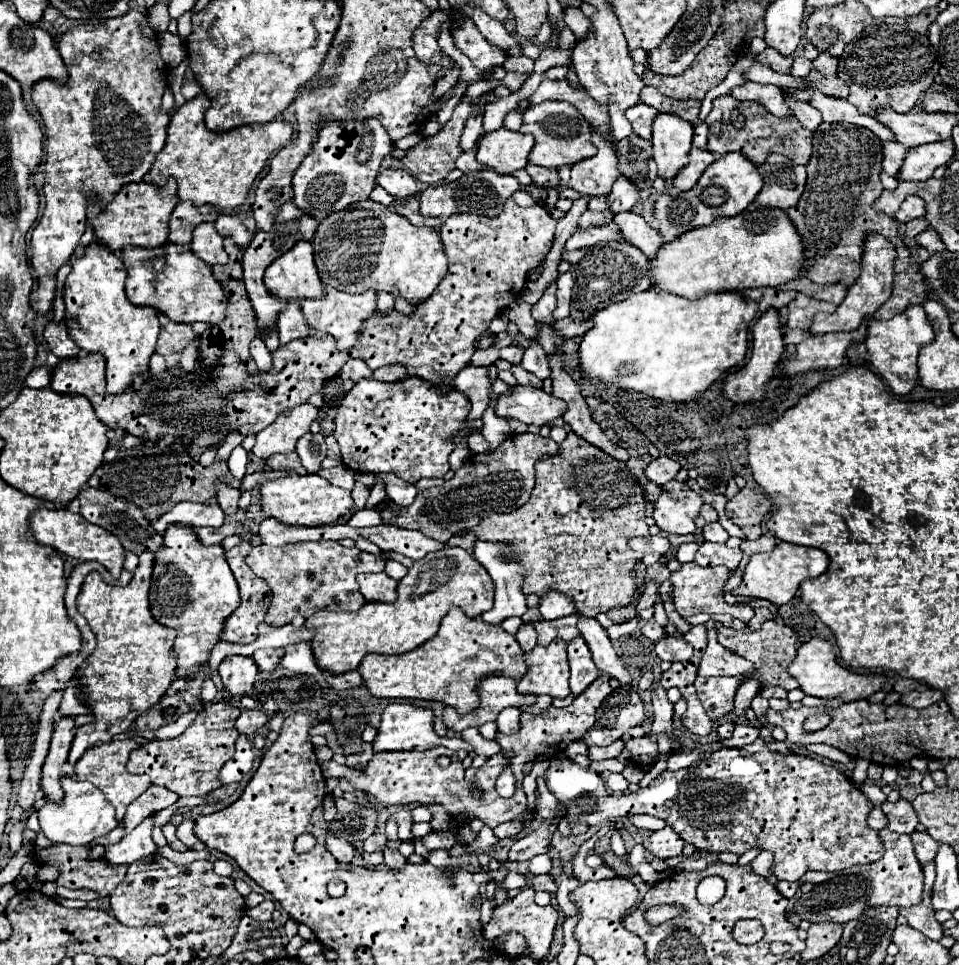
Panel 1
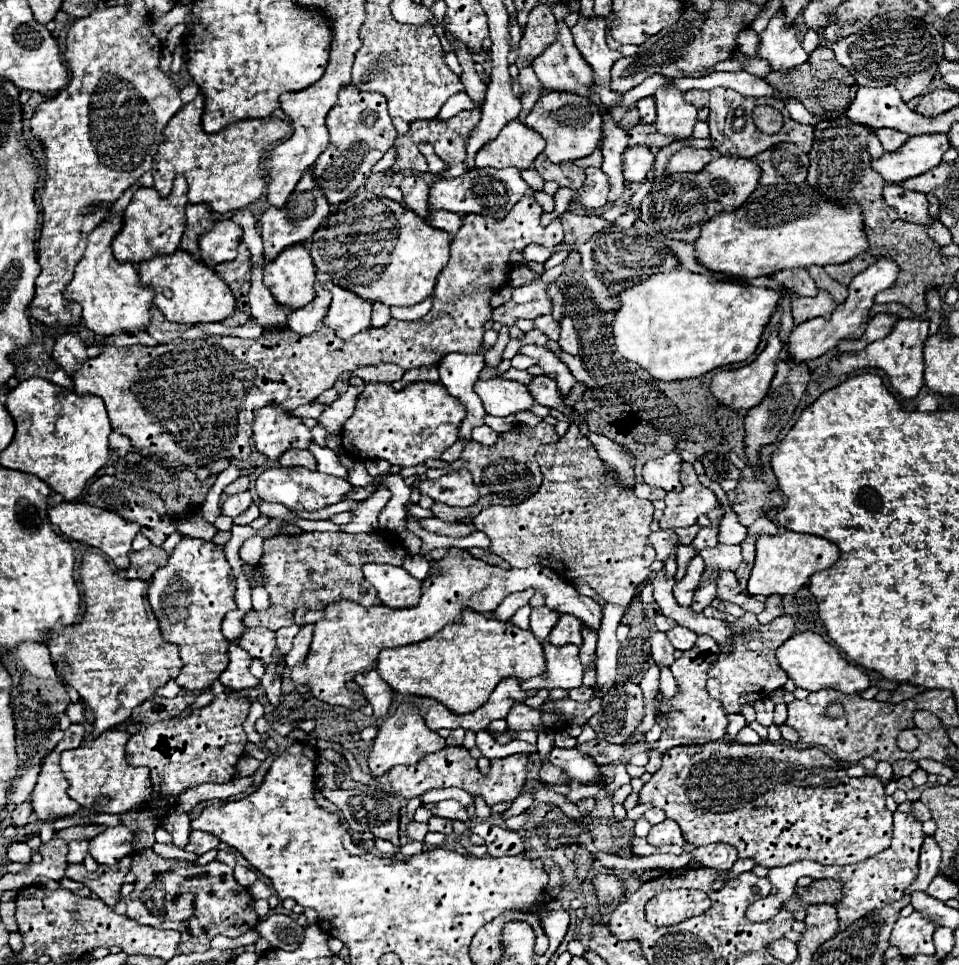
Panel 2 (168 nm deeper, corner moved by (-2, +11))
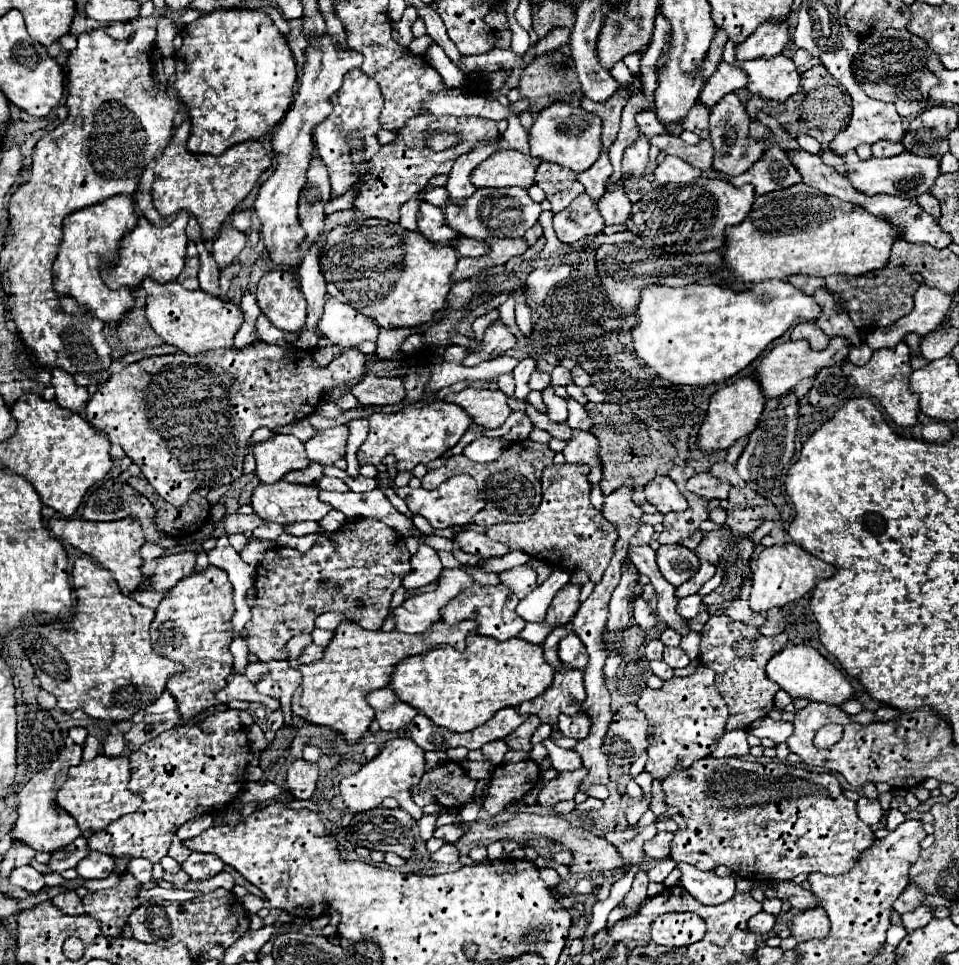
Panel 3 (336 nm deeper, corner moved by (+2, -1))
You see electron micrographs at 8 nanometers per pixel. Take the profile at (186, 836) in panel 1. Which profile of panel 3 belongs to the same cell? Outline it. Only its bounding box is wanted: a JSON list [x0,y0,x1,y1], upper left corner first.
[182,852,224,880]

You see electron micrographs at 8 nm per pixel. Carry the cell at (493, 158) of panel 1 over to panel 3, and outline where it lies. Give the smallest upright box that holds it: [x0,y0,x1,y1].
[470,150,540,190]

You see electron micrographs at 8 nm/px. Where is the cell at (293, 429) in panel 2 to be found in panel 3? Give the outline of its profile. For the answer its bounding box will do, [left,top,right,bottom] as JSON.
[254,434,310,484]

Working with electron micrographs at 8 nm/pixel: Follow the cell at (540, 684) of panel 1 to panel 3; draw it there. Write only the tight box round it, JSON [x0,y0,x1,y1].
[518,664,586,724]

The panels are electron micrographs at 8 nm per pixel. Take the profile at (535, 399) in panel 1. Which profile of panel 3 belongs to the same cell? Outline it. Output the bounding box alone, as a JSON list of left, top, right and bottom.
[444,388,512,428]

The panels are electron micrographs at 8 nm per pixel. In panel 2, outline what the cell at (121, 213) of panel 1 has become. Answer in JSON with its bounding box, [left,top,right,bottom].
[112,176,188,262]

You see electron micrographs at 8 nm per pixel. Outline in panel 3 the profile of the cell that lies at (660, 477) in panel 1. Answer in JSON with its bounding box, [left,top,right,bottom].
[646,476,686,512]

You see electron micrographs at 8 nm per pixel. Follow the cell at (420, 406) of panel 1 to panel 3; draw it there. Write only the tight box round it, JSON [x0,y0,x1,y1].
[358,400,472,470]

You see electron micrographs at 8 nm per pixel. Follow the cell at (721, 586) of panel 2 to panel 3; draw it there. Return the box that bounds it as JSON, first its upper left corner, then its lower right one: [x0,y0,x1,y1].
[726,598,758,624]

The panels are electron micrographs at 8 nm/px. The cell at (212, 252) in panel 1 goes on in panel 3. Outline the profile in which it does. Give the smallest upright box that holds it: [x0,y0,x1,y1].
[212,224,246,270]

